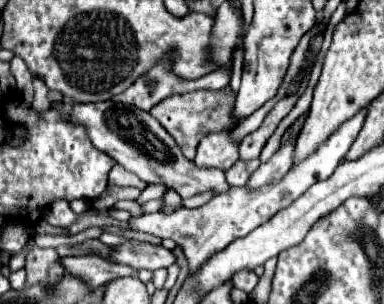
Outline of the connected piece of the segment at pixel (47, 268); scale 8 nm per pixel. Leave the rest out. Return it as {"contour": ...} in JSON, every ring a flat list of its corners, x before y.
{"contour":[[33,246,27,254,25,272,27,272,27,286,37,282,55,284,55,280,63,276,65,268,59,264,59,254,55,250,43,250]]}

